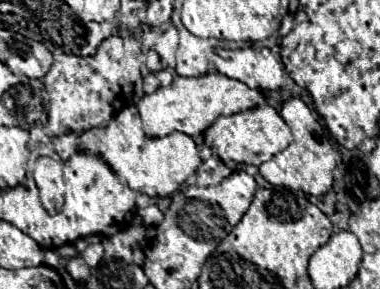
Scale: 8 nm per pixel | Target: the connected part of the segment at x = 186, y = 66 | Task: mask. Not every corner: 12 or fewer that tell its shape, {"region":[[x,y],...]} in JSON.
{"region":[[173,18],[181,36],[177,48],[177,74],[203,76],[207,72],[205,50],[217,40],[193,38]]}

